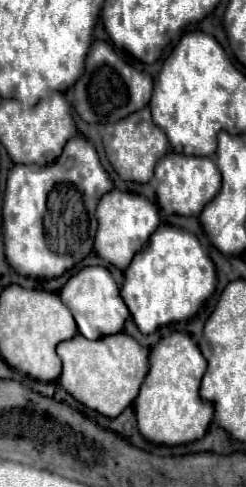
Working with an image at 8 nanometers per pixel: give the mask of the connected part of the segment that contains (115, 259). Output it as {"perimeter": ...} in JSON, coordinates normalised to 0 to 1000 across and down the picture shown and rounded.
{"perimeter":[[[476,388],[419,400],[386,441],[402,454],[402,470],[386,483],[386,515],[419,536],[451,540],[459,548],[476,548],[492,556],[516,552],[541,524],[606,495],[606,487],[646,466],[646,429],[630,417],[614,417],[581,400],[476,392]]]}

